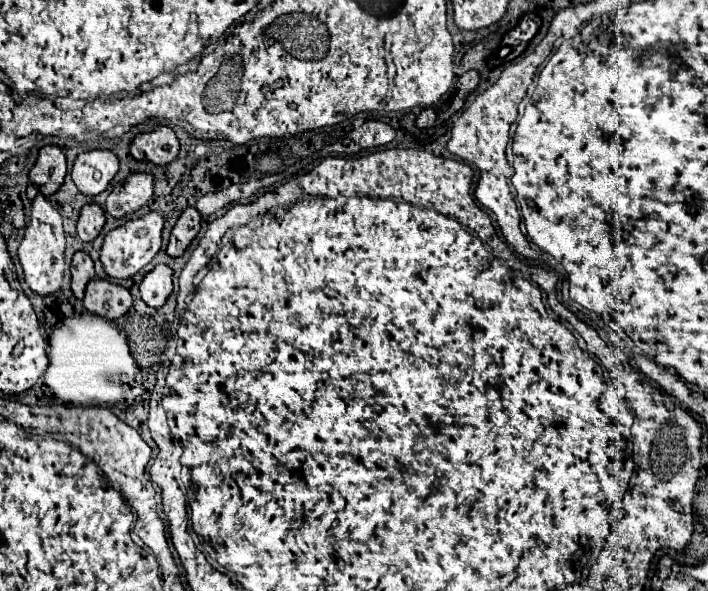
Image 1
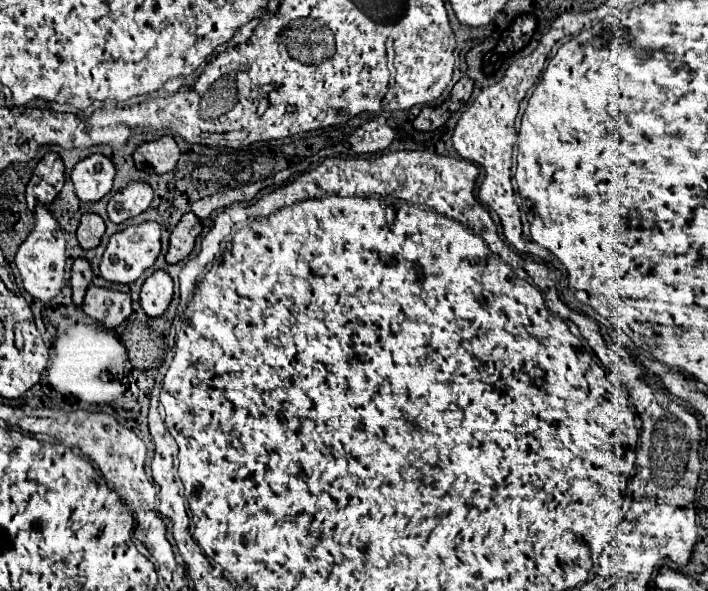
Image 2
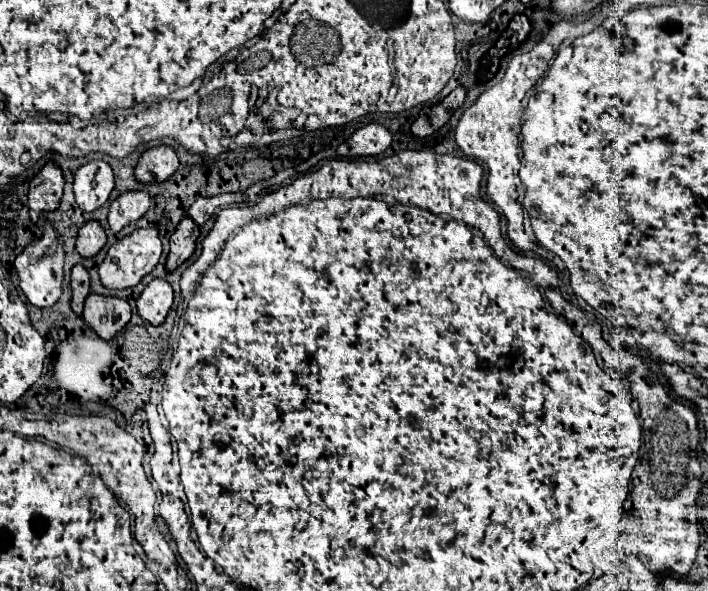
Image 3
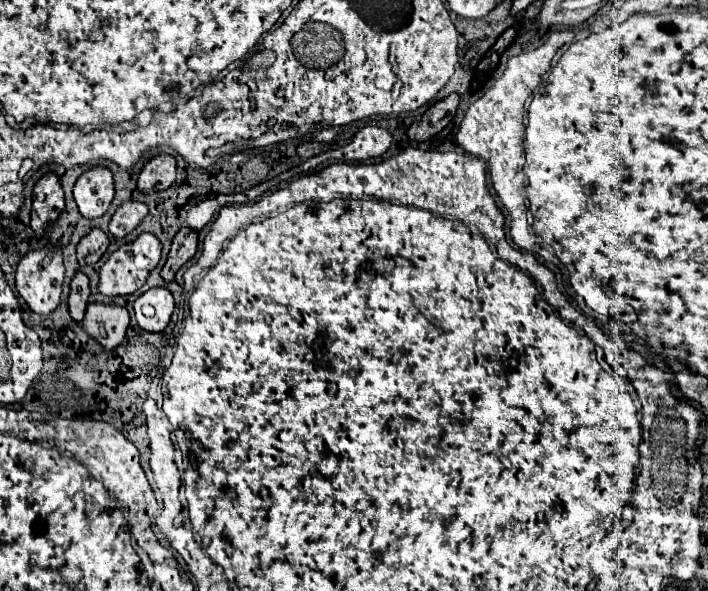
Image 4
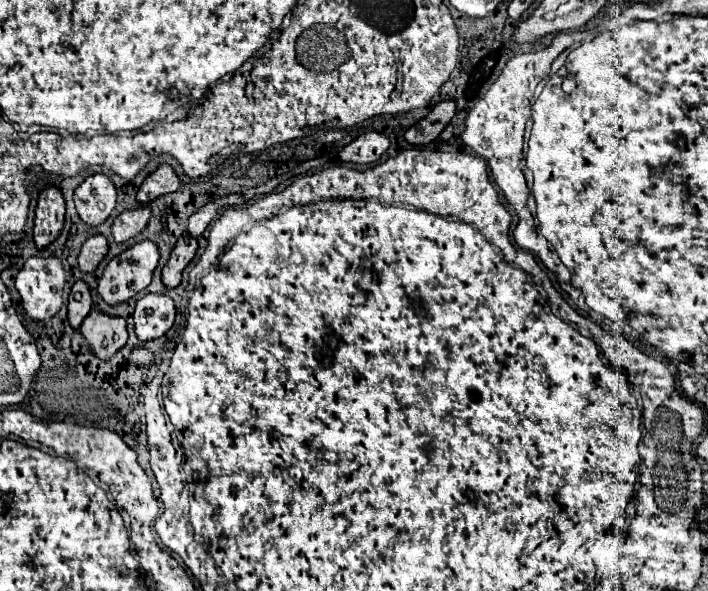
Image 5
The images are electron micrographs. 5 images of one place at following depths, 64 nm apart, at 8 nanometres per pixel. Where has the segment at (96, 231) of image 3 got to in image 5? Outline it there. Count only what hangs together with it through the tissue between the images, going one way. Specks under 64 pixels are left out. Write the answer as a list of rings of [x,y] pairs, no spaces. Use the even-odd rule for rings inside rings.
[[[96,234],[92,238],[88,238],[80,250],[80,256],[78,256],[78,264],[80,264],[80,270],[84,274],[90,274],[94,272],[100,262],[104,260],[104,256],[108,254],[108,242],[102,234]]]

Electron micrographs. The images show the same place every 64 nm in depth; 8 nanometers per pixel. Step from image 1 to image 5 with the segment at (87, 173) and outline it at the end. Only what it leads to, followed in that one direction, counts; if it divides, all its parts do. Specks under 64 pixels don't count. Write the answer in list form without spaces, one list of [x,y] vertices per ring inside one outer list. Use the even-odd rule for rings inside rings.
[[[104,174],[86,178],[74,192],[76,210],[88,226],[100,226],[116,208],[116,188]]]

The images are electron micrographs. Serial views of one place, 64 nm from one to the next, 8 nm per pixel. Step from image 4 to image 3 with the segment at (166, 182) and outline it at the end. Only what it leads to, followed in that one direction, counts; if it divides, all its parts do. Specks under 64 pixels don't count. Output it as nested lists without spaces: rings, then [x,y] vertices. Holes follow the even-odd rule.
[[[170,146],[150,148],[136,166],[136,180],[142,184],[166,182],[178,170],[178,156]]]

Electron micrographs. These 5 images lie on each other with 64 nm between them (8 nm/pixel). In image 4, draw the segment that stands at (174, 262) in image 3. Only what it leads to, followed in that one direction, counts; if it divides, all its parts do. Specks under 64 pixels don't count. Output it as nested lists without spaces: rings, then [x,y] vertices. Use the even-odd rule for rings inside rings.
[[[182,228],[172,242],[168,262],[164,264],[164,268],[160,272],[162,278],[166,282],[174,282],[176,272],[196,254],[196,250],[198,250],[198,232],[192,228]]]

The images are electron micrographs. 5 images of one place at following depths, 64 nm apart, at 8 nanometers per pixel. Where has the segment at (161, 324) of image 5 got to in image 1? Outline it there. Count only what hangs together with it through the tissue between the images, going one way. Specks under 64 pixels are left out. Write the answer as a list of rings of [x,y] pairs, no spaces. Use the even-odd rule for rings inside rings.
[[[156,266],[148,272],[140,284],[140,296],[150,308],[162,308],[172,292],[172,270],[168,266]]]

